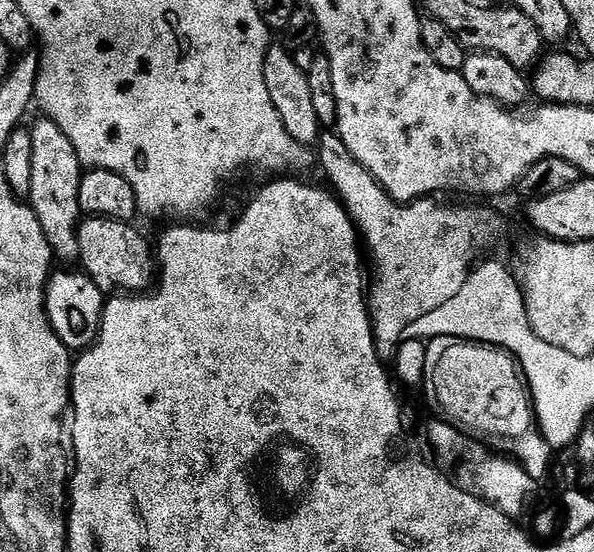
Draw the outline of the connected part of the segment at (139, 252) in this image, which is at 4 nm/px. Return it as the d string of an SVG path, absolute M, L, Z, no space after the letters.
M99 217L81 222L79 262L84 274L105 293L144 293L157 282L158 260L153 244L148 244L132 226L128 221Z

